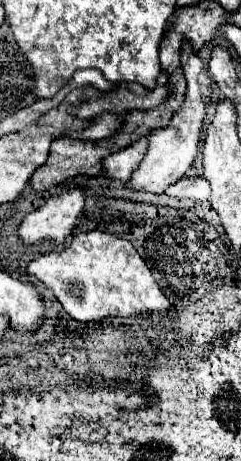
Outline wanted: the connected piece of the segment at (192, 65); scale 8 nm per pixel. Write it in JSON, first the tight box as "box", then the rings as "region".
{"box":[130,46,216,194],"region":[[[188,46],[188,50],[182,50],[182,68],[184,68],[184,76],[188,82],[186,100],[184,100],[182,108],[178,112],[174,112],[174,120],[170,122],[170,128],[150,132],[146,156],[140,162],[138,170],[134,170],[134,174],[130,178],[134,190],[146,190],[146,192],[162,194],[170,184],[178,182],[188,172],[188,168],[192,166],[192,162],[198,154],[200,132],[204,126],[204,116],[206,116],[208,106],[212,102],[212,88],[216,82],[212,80],[206,62],[190,46]]]}

